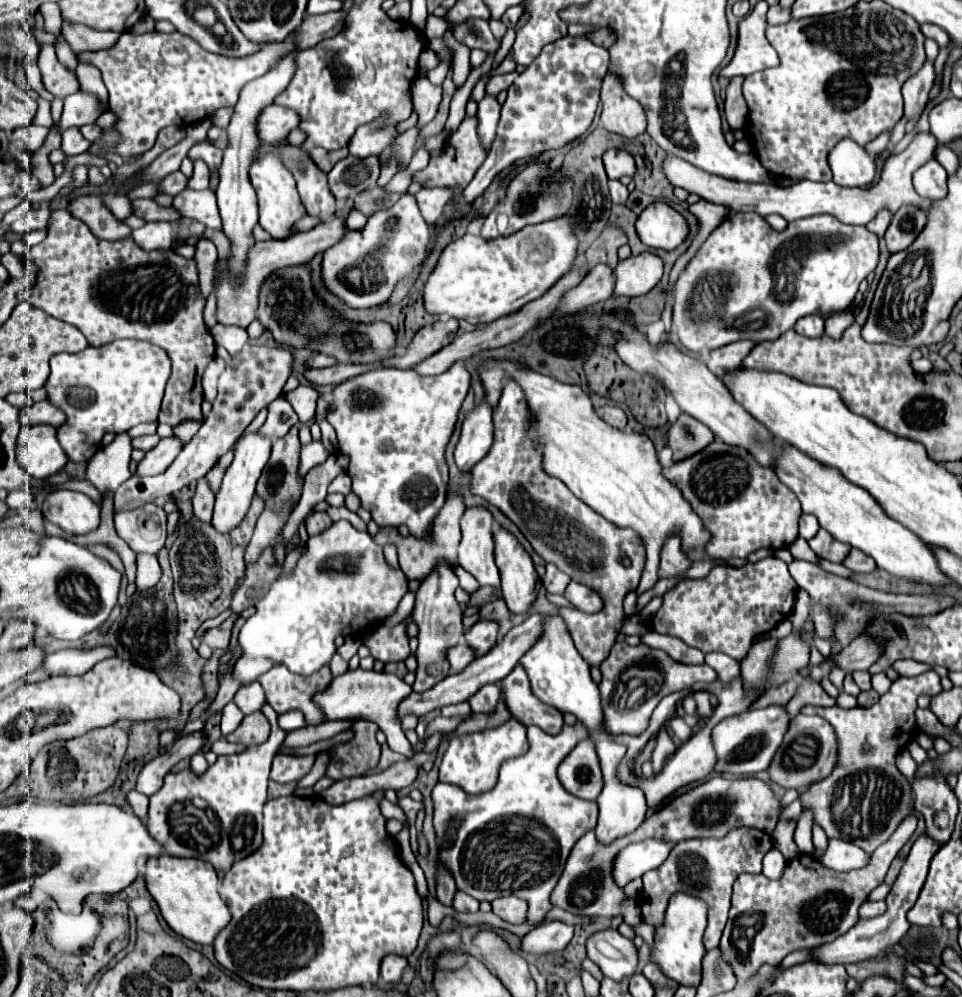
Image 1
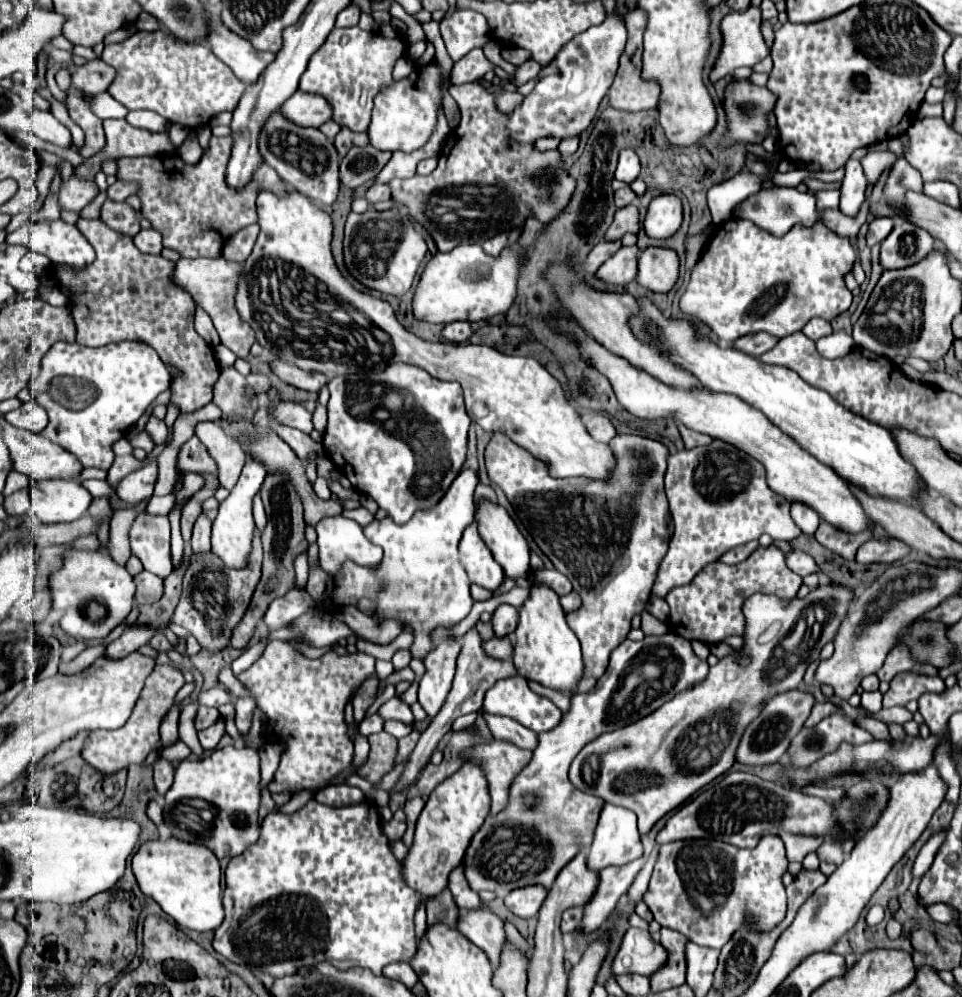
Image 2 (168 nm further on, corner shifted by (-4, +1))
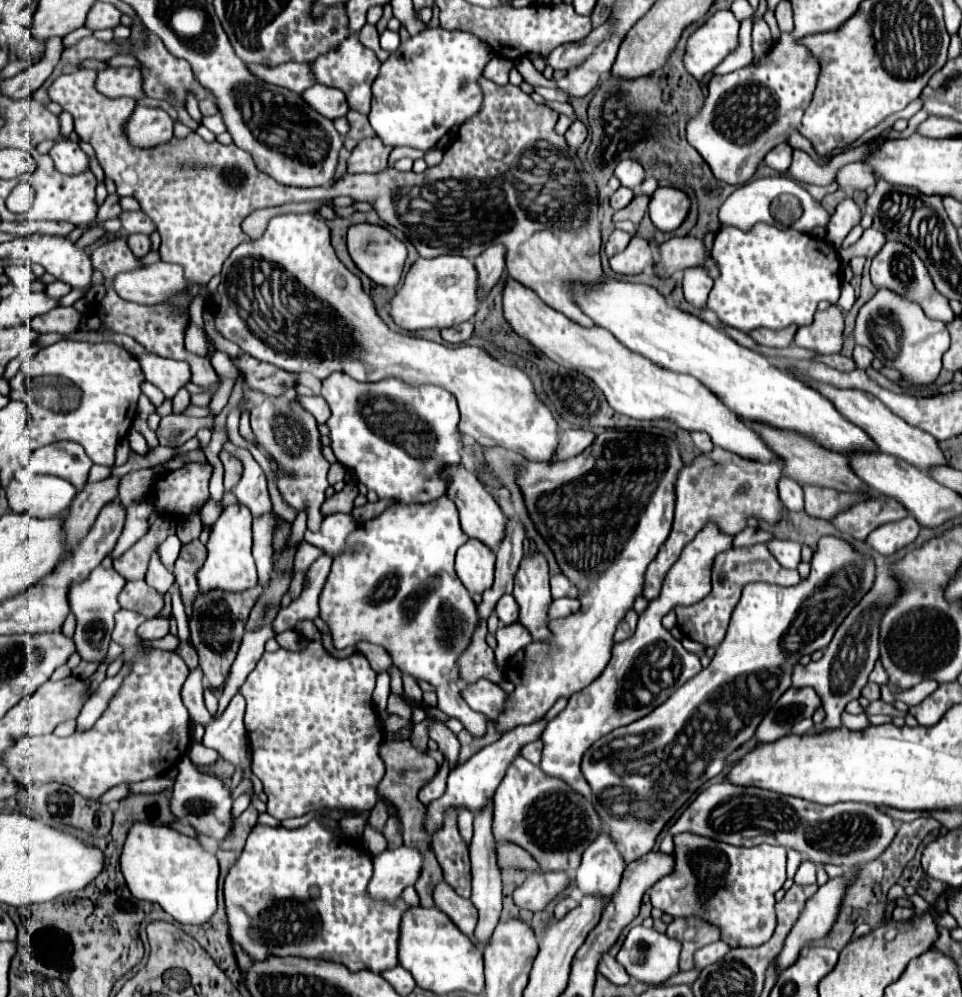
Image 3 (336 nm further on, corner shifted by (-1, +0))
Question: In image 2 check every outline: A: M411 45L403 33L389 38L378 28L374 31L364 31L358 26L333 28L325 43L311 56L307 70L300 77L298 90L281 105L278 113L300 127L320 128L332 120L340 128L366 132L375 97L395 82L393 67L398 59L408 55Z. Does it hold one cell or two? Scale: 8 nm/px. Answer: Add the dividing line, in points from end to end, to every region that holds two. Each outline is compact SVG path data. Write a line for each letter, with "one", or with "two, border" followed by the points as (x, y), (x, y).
A: two, border (297, 90), (319, 94), (331, 109), (330, 119)

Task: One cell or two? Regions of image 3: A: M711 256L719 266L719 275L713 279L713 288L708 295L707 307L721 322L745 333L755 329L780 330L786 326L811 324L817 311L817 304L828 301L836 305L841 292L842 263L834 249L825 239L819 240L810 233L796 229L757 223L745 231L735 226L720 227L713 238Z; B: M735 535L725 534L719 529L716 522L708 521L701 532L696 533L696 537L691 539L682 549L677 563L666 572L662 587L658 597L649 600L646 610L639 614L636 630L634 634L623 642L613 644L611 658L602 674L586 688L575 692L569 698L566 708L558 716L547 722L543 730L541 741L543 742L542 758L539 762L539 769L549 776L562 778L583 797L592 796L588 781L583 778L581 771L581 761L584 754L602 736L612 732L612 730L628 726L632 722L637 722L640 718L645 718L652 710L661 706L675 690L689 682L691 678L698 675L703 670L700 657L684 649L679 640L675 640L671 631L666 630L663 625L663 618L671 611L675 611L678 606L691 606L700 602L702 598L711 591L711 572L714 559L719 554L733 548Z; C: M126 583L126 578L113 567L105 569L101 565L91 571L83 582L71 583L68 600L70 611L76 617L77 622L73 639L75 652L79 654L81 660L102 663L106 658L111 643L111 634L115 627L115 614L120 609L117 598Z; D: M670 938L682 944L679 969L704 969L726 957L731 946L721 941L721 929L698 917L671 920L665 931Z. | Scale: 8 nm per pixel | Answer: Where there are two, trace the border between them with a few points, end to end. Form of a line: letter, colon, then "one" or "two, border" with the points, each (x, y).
A: one
B: one
C: one
D: two, border (720, 941), (708, 943), (700, 947), (693, 954), (695, 967)

